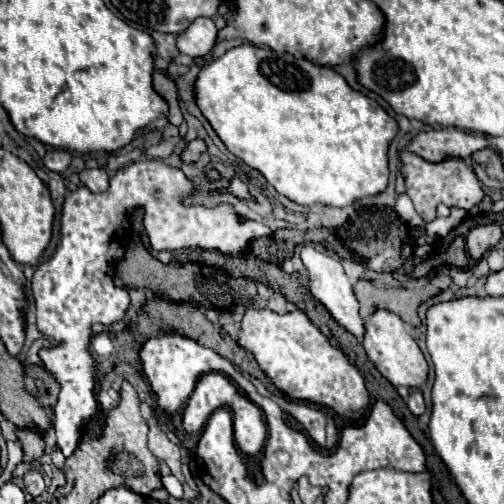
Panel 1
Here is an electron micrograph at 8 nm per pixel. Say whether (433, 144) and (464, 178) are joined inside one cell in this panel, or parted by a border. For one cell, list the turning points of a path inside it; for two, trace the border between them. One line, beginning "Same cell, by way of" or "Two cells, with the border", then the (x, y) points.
Two cells, with the border (405, 147), (410, 152), (430, 162), (441, 162), (448, 156), (459, 156), (464, 160), (468, 160)

